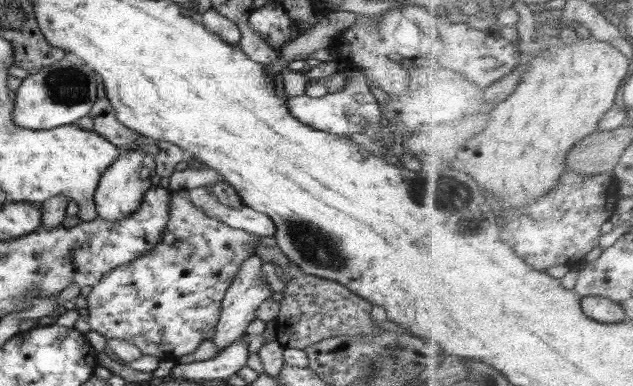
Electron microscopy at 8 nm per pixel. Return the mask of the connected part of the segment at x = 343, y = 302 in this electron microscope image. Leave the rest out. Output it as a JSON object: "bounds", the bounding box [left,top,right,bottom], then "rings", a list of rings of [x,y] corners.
{"bounds":[276,273,382,350],"rings":[[[303,273],[285,284],[276,318],[276,341],[285,347],[302,350],[328,338],[372,335],[382,328],[370,317],[373,304],[339,282]]]}

